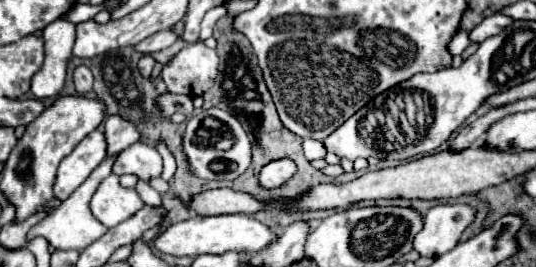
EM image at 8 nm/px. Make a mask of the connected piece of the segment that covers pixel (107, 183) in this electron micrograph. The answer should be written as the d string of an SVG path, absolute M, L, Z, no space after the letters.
M111 173L103 179L90 201L90 210L97 221L107 228L114 227L131 213L143 207L143 201L135 193L135 189L123 189L119 185L119 175Z

